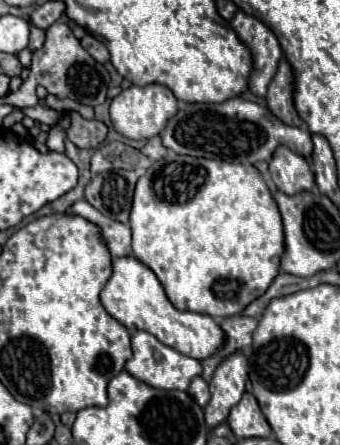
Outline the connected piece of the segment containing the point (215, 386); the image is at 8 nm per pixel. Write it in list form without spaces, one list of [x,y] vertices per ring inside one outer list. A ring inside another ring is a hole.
[[[235,350],[215,368],[213,378],[209,382],[211,400],[205,406],[205,422],[207,426],[221,424],[227,420],[231,406],[235,406],[247,382],[247,360],[241,350]]]

